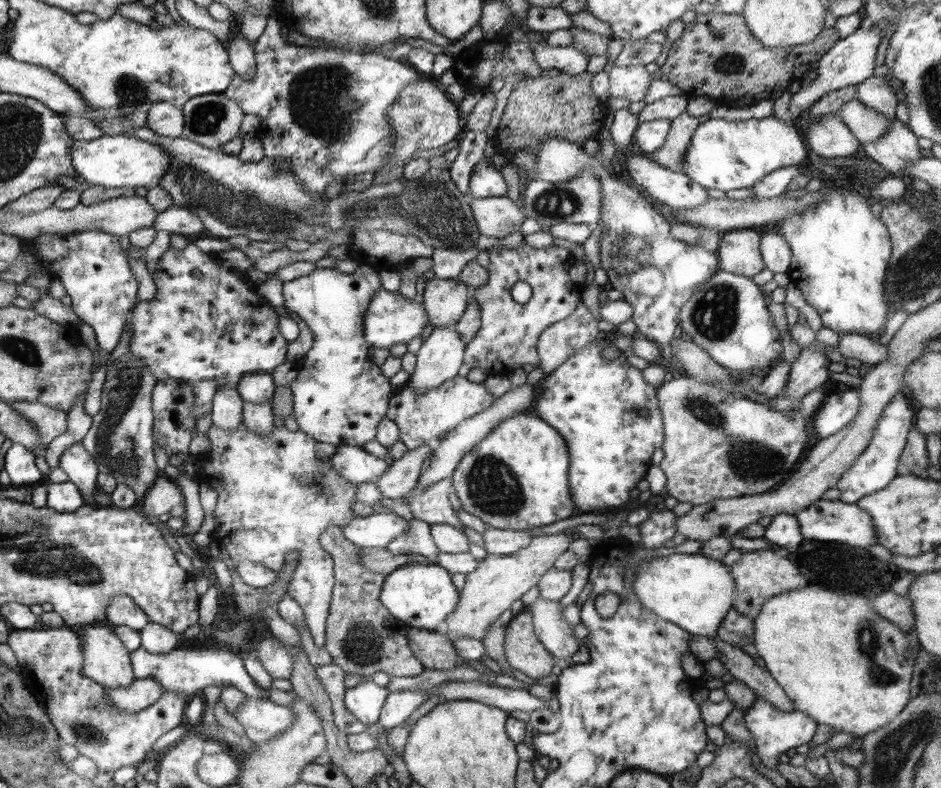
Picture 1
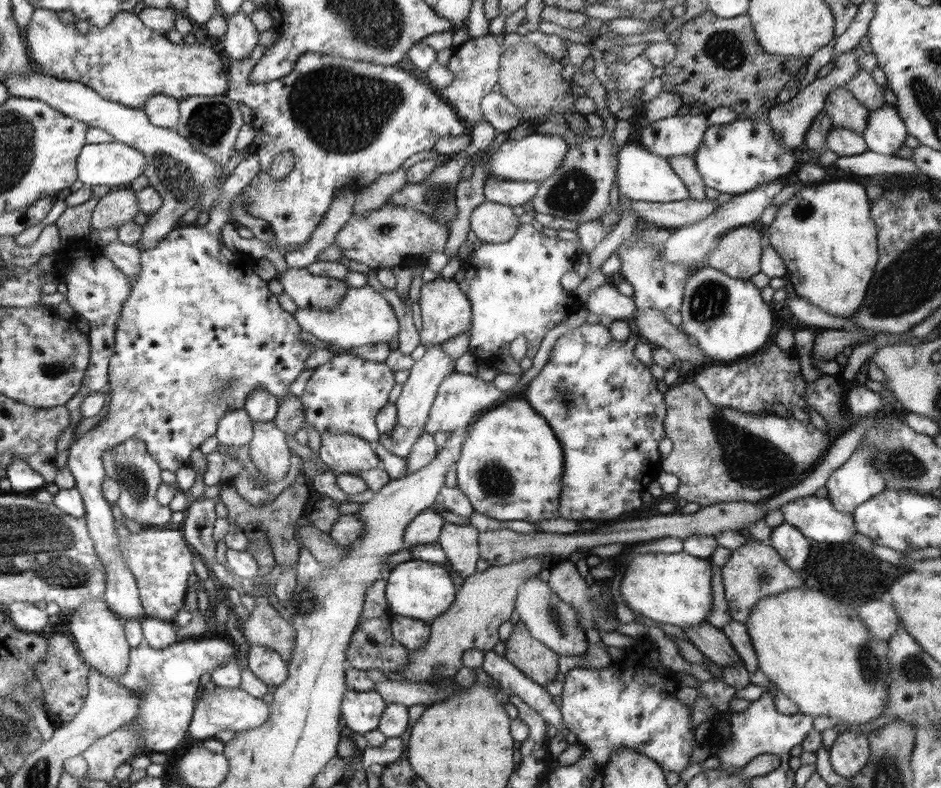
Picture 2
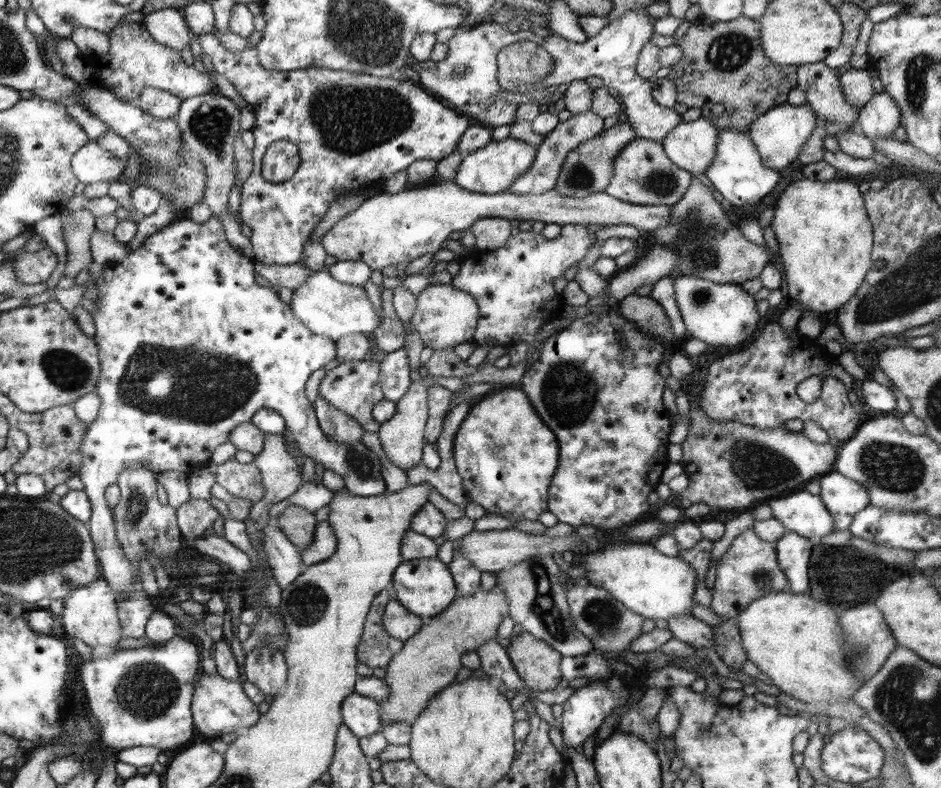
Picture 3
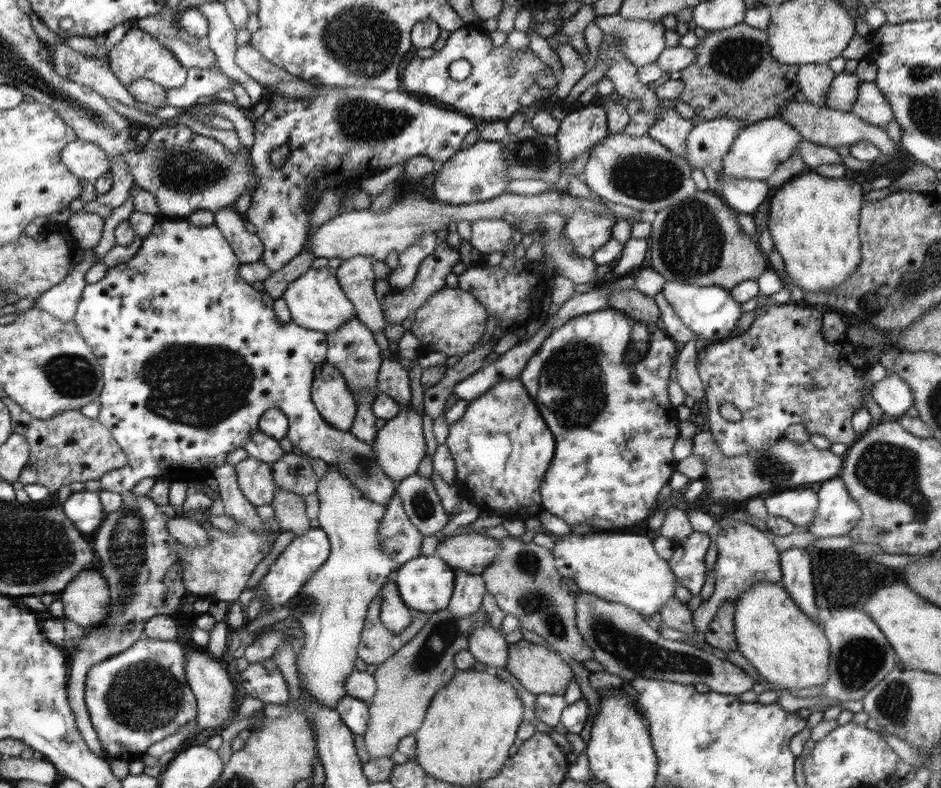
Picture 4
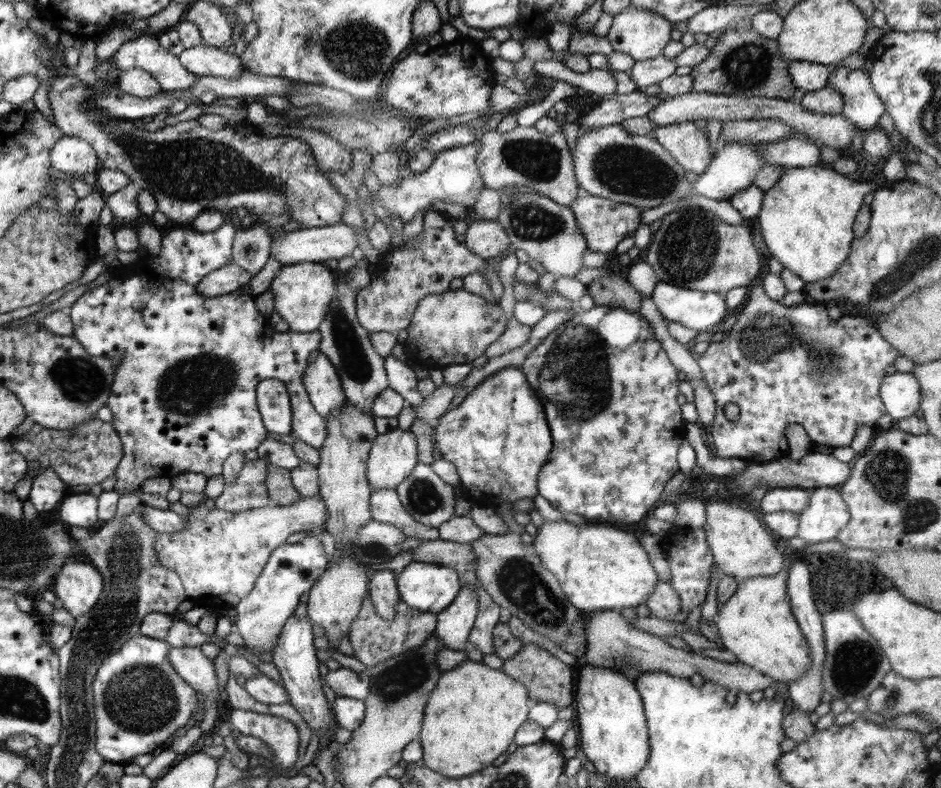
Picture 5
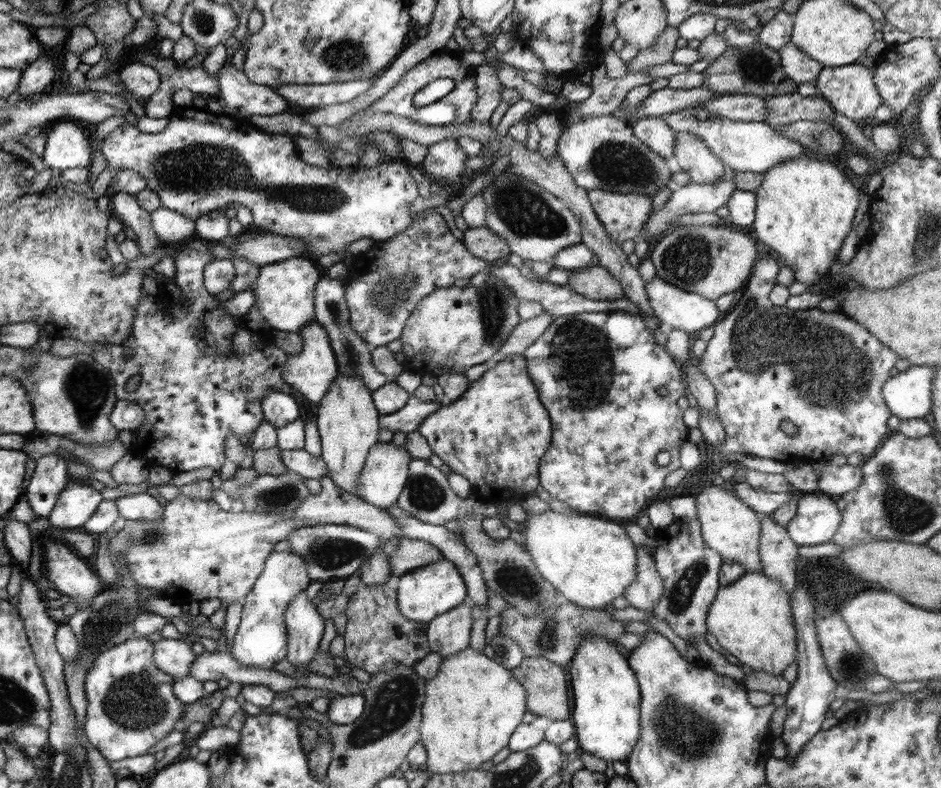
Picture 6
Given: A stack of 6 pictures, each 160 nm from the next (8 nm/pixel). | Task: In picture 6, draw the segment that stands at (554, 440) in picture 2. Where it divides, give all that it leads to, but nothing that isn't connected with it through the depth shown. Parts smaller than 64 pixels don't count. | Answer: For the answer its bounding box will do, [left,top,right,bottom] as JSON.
[418,354,552,503]

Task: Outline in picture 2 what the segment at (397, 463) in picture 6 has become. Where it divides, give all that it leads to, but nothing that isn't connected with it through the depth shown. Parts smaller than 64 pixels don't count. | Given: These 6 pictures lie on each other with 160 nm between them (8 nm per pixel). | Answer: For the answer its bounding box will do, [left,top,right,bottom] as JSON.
[378,345,455,457]

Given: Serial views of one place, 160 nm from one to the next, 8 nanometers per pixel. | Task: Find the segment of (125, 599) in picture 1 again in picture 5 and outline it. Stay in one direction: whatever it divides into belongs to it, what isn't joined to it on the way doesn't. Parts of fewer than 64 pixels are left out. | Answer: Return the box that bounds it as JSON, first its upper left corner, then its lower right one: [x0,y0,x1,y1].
[68,224,439,541]

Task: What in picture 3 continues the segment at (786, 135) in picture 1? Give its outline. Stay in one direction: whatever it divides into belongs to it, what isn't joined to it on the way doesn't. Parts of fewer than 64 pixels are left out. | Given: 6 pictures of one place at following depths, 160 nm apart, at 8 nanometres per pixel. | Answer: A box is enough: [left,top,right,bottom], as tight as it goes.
[706,128,780,206]

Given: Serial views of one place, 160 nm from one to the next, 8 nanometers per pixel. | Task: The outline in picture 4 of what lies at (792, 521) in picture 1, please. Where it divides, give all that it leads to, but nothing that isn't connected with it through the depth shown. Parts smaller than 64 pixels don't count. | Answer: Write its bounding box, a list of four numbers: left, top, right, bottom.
[779,547,820,623]

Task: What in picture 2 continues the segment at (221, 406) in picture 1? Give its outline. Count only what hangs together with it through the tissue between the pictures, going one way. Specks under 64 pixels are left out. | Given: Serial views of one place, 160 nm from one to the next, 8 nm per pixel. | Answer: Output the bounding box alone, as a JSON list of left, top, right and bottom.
[216,409,253,447]

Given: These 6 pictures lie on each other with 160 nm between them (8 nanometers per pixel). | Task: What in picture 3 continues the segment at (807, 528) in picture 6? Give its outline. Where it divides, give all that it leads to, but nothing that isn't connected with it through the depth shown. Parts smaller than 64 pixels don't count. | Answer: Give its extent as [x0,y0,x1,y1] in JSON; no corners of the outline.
[819,470,870,531]

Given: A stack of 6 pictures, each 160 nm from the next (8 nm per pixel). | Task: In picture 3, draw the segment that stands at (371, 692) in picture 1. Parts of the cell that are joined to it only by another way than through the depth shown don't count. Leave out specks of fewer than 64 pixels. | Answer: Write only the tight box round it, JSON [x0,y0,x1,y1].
[342,692,381,738]

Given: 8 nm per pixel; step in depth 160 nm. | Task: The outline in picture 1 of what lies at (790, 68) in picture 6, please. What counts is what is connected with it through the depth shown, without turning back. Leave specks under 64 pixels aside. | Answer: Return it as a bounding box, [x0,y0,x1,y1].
[837,98,891,143]

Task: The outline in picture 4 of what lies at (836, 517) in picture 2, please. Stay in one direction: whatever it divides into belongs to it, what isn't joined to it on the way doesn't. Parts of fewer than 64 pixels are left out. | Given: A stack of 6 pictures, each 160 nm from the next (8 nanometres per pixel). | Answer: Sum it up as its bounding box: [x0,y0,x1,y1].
[764,486,819,531]

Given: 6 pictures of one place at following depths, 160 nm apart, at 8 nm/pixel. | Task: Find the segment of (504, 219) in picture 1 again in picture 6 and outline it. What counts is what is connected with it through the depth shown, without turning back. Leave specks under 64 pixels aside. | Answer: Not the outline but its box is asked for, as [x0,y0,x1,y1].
[461,226,510,263]

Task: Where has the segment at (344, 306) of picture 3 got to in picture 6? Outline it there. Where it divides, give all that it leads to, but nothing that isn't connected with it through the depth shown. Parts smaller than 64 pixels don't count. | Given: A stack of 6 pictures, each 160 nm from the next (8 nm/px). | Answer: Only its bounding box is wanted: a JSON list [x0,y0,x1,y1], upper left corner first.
[251,257,320,332]

